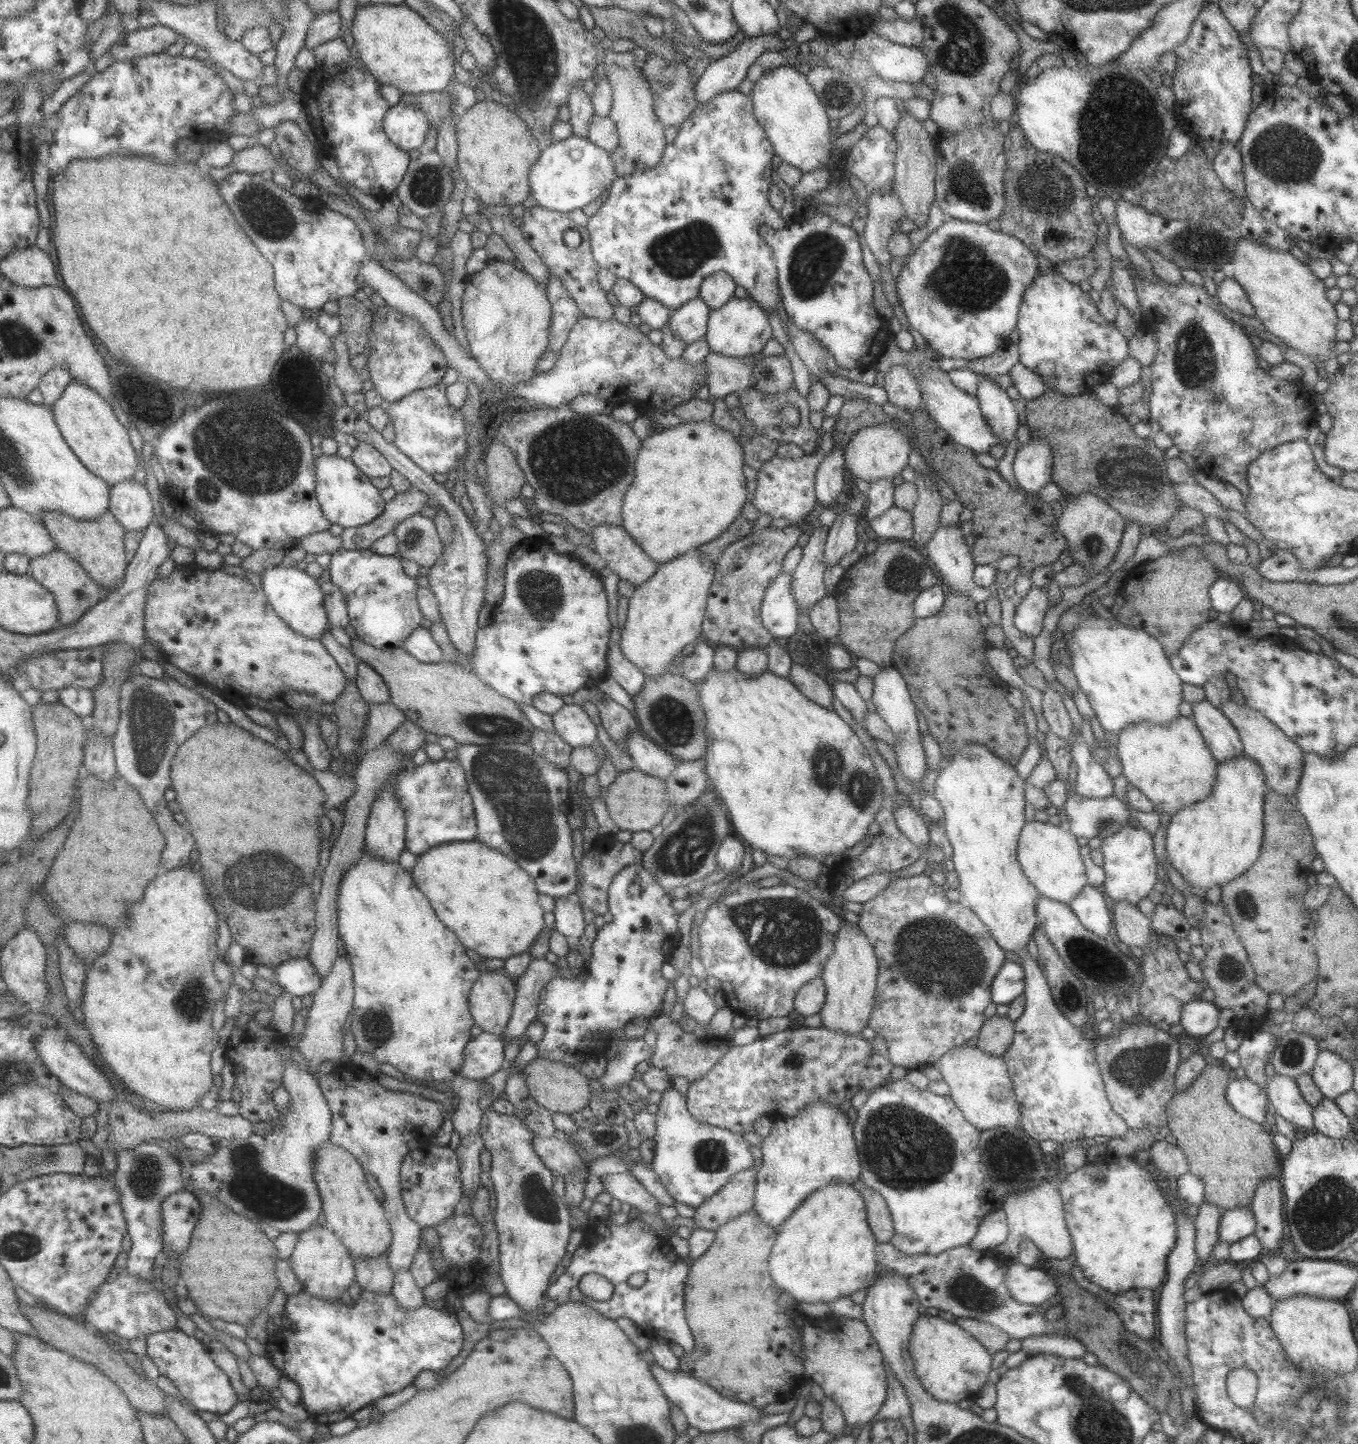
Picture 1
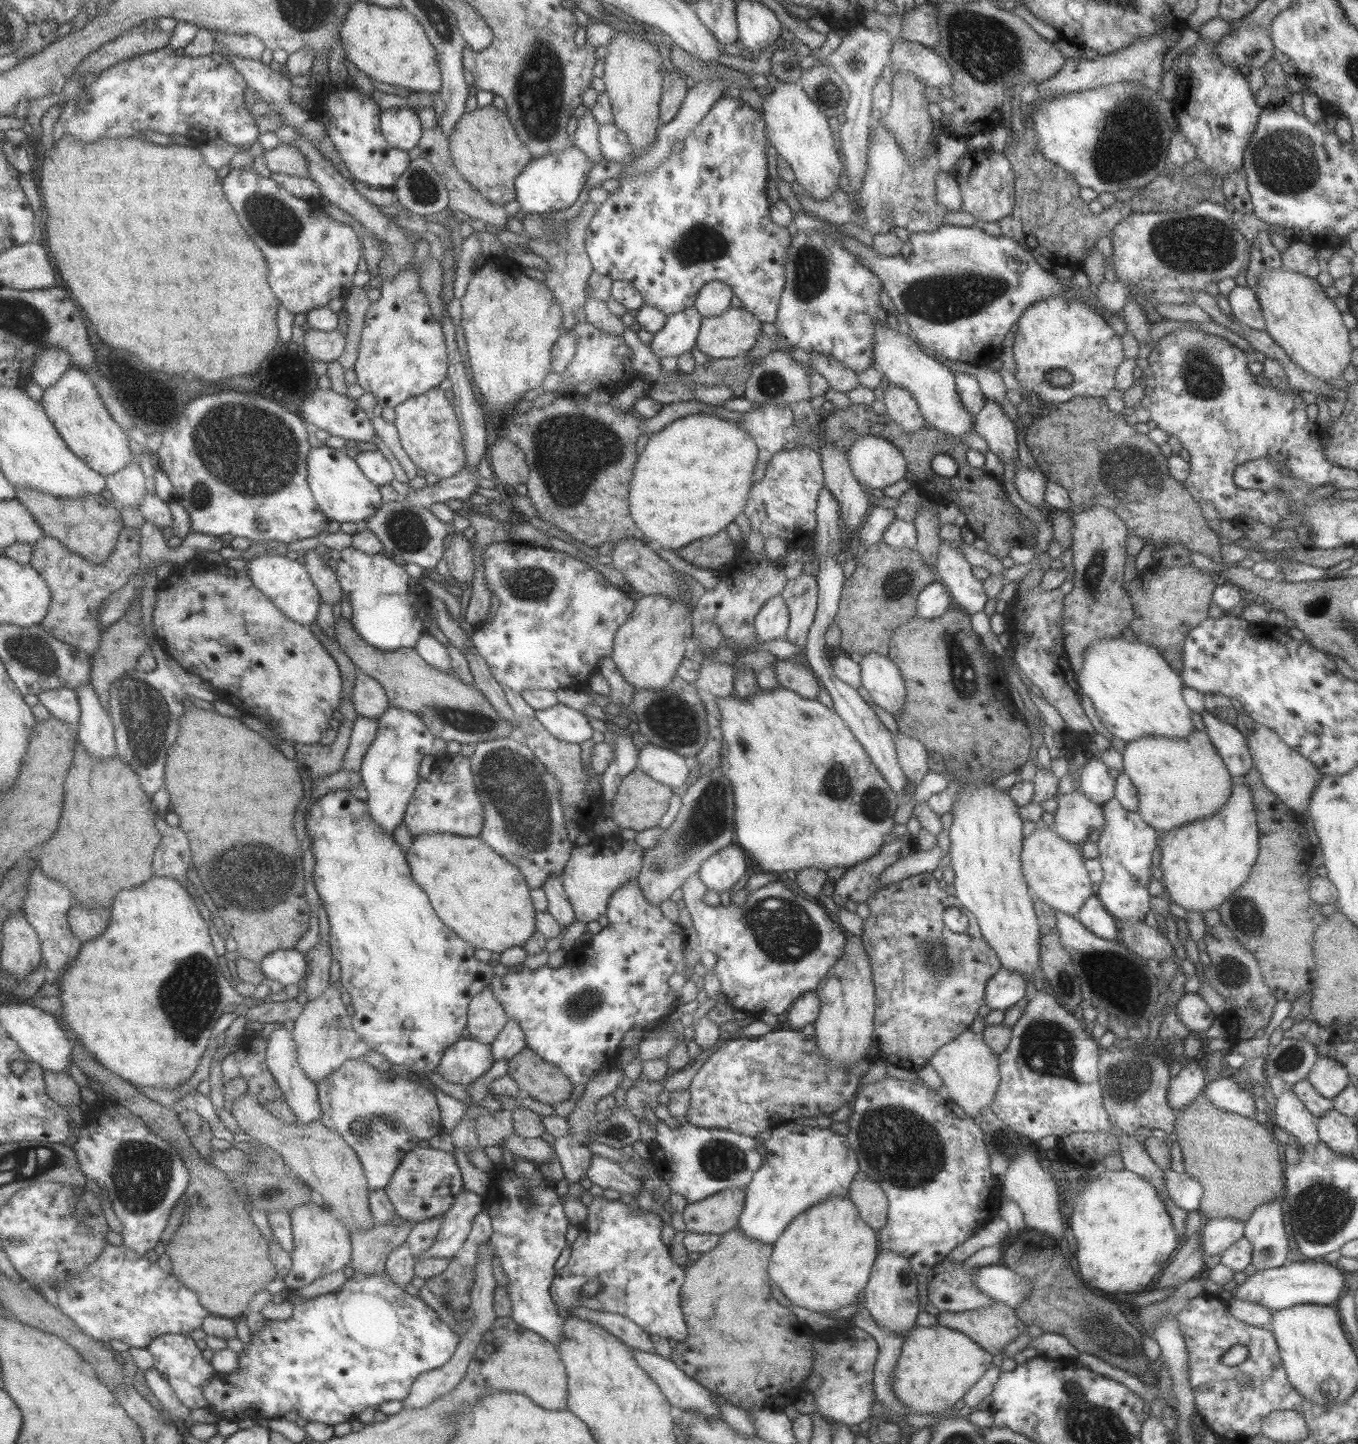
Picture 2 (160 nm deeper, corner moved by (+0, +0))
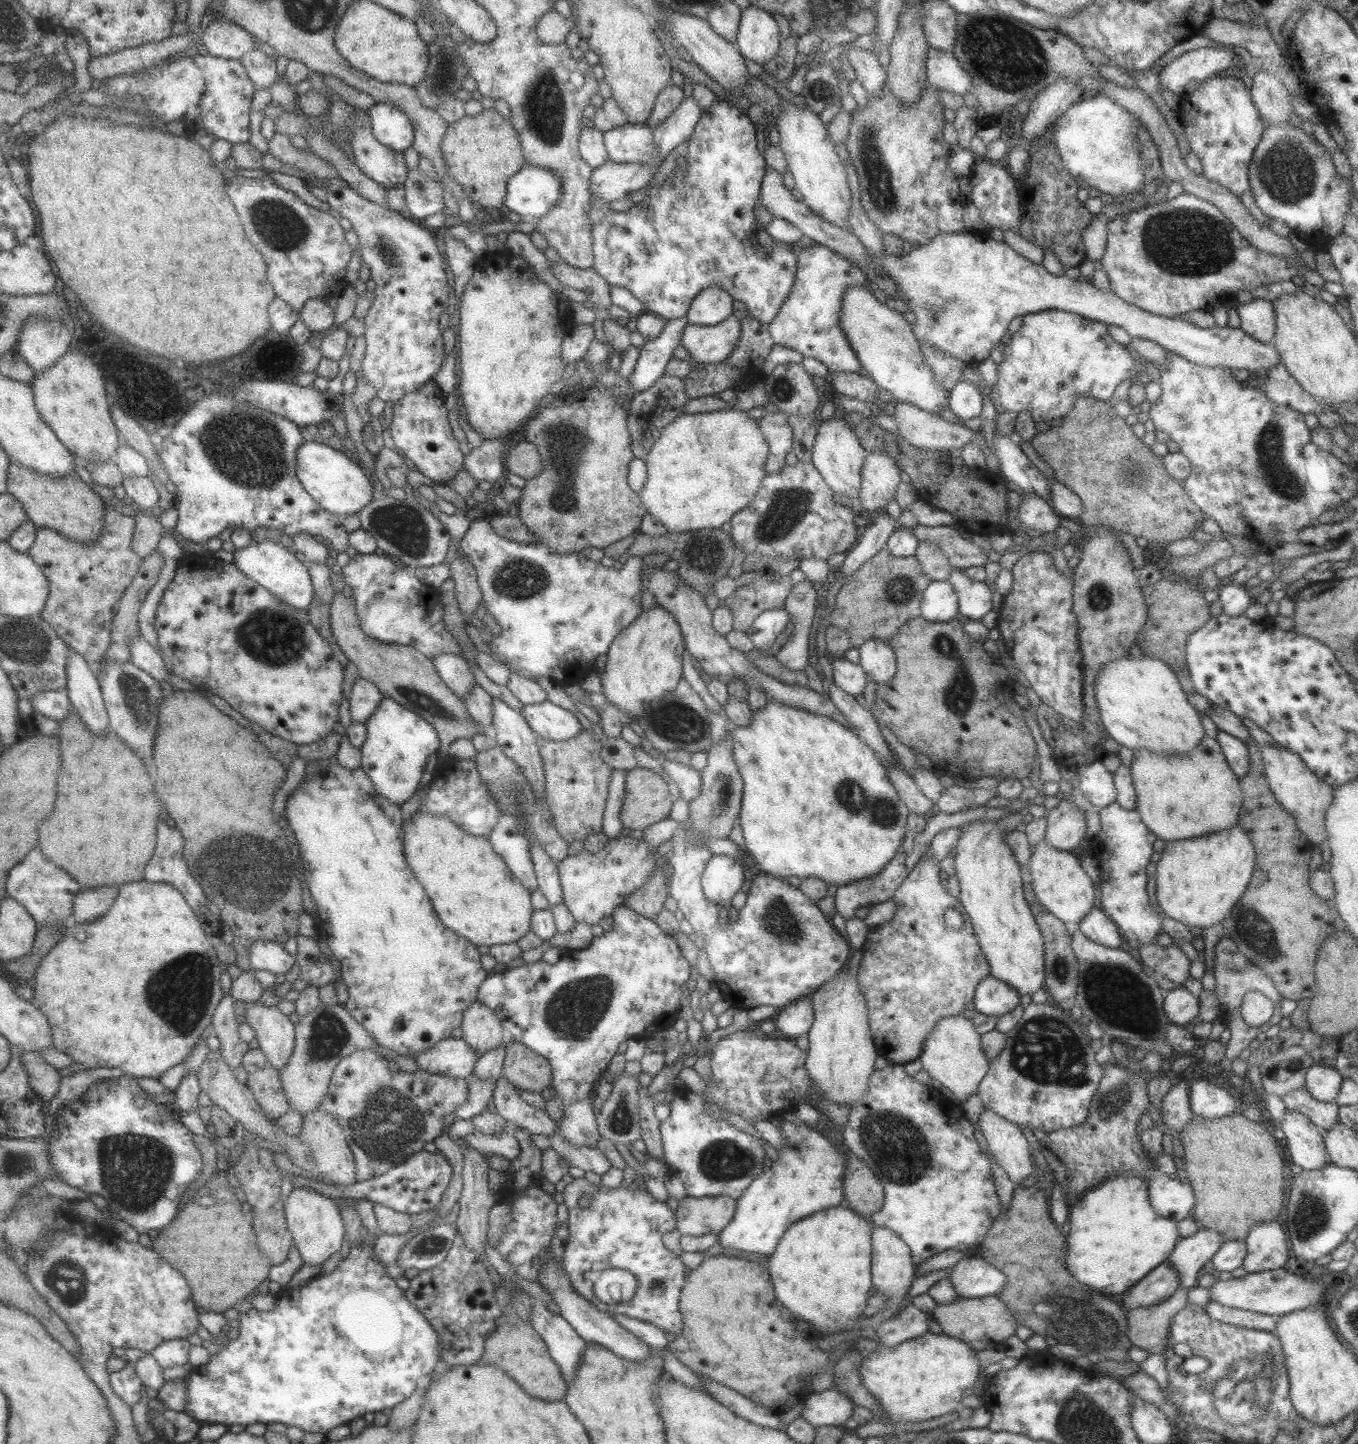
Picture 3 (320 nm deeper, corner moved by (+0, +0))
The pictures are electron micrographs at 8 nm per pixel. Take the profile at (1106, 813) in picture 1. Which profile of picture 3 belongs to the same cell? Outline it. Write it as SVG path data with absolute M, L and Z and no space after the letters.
M1061 800L1057 807L1045 813L1046 827L1044 833L1044 841L1057 850L1071 850L1075 846L1082 845L1085 842L1085 819L1083 811L1077 808L1072 802Z

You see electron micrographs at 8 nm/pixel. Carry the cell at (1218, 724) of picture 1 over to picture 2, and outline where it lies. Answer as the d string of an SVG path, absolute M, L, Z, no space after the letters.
M1205 711L1200 716L1205 726L1204 732L1222 758L1228 773L1233 778L1241 778L1253 764L1246 738L1234 725L1221 722Z

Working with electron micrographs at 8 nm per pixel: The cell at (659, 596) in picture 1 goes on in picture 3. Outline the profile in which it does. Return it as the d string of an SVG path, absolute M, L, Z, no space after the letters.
M659 605L641 614L631 624L617 633L611 641L609 651L606 652L606 666L601 680L602 698L610 702L615 708L629 715L631 722L637 722L637 717L641 715L643 706L651 701L663 697L665 693L675 690L677 682L682 678L682 658L684 642L680 628L667 611Z

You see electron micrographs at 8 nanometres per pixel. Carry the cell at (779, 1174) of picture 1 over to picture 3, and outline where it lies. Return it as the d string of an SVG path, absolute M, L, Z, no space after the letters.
M781 1121L779 1130L785 1136L785 1147L777 1151L777 1160L771 1162L770 1168L763 1170L747 1186L747 1189L737 1198L733 1218L718 1232L716 1242L724 1249L753 1252L761 1256L769 1256L775 1249L782 1234L794 1222L820 1210L844 1205L842 1174L847 1166L847 1151L843 1154L827 1138L806 1125L794 1125Z

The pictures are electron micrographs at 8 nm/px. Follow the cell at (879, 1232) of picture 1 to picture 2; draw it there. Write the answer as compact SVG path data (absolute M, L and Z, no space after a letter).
M865 1172L855 1173L851 1179L848 1198L855 1205L858 1215L877 1232L885 1223L888 1201L880 1186Z

